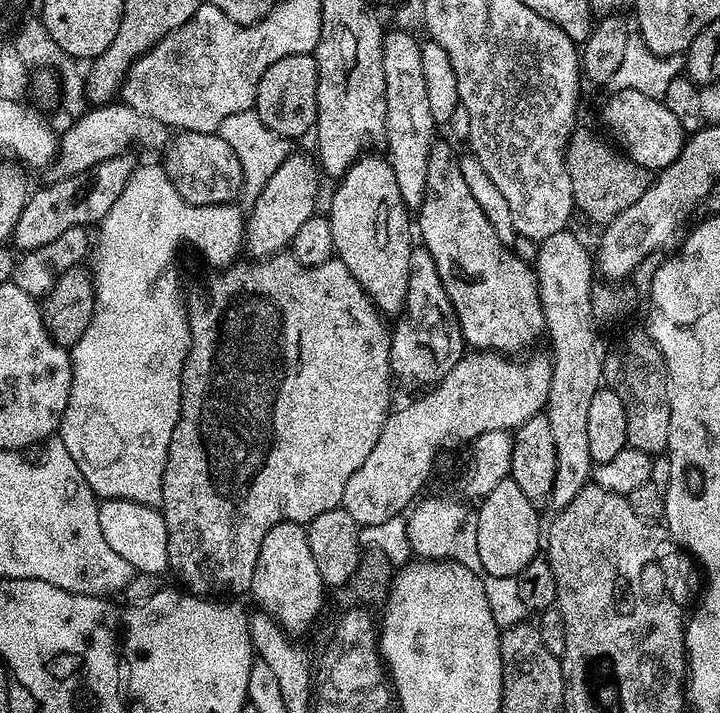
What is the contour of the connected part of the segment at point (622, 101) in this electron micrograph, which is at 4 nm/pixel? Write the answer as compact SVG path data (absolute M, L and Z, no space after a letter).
M630 89L613 92L608 98L608 105L604 108L604 120L608 123L609 130L616 135L615 143L629 160L643 168L659 170L670 166L670 162L678 158L678 154L684 149L686 133L678 118L674 118L674 114L666 110L663 99Z

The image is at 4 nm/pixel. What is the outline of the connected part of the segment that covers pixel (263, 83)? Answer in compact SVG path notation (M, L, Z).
M290 54L286 58L278 58L274 66L262 74L256 91L254 110L260 116L260 121L266 127L274 130L279 136L293 138L292 136L304 136L313 131L316 126L316 95L318 94L318 70L316 69L316 57L312 54Z

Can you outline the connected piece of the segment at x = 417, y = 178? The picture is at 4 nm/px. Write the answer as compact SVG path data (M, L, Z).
M400 30L404 32L392 32L387 33L384 36L384 57L382 58L382 70L384 71L384 81L386 82L386 122L384 127L386 129L386 145L388 144L388 152L386 151L386 159L389 164L392 165L394 174L396 175L396 181L398 182L398 190L402 194L404 199L404 205L410 210L419 210L422 206L422 198L424 197L424 191L426 190L426 162L430 158L430 150L434 143L434 135L432 136L432 128L434 129L434 121L430 114L430 102L426 98L426 82L422 79L422 54L420 53L420 44L418 40L415 40L411 36L411 31Z

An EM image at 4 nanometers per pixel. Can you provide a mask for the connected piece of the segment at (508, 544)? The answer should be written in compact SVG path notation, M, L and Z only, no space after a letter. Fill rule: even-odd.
M511 478L498 482L490 494L479 501L478 518L478 553L481 559L484 576L516 577L526 566L526 562L537 559L542 548L542 524L537 505L522 494L518 482Z

